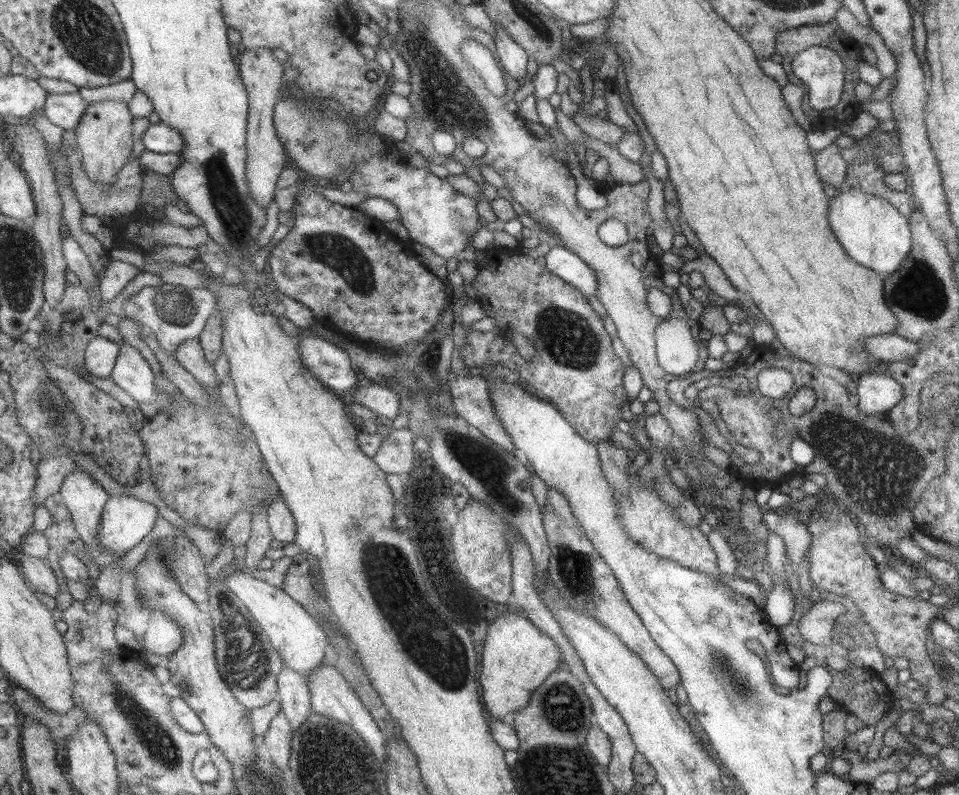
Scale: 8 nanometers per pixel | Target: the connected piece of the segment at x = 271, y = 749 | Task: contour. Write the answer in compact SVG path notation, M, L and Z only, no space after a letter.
M281 708L271 722L268 730L264 733L263 746L266 748L271 764L275 764L279 770L287 768L287 758L289 758L289 744L291 744L292 728L283 716Z

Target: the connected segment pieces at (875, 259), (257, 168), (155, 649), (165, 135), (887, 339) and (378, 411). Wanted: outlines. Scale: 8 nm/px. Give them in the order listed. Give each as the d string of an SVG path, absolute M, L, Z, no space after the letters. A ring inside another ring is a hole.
M851 187L837 189L838 194L831 198L827 210L827 221L837 243L855 263L873 270L881 280L889 278L911 250L908 219L881 197Z
M267 48L246 49L240 55L237 68L248 98L245 178L253 200L263 210L266 210L273 201L273 192L276 189L275 181L283 170L286 158L284 148L276 137L272 123L273 109L280 96L281 76L283 76L284 68L280 60L273 56L271 50L267 50Z
M160 610L151 611L146 630L140 643L143 649L153 654L169 656L182 641L180 628Z
M161 121L151 123L142 134L141 139L144 150L157 154L178 154L184 147L184 140L180 138L180 134Z
M894 332L865 338L863 349L869 357L881 362L913 359L913 356L919 352L917 344L896 335Z
M359 383L351 392L341 395L347 403L357 403L374 412L378 418L393 419L398 414L398 396L380 384Z

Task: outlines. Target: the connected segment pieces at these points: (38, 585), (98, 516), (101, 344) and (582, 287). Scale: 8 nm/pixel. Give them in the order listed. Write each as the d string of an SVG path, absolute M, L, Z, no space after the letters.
M24 555L21 558L21 569L27 581L39 592L45 593L53 598L60 593L60 582L47 560L42 558Z
M79 468L73 469L65 477L65 482L63 482L63 487L60 493L72 512L77 532L84 540L86 547L90 550L93 560L99 564L100 568L112 565L113 562L121 557L121 554L112 554L112 552L108 552L106 548L102 548L102 546L97 542L97 535L100 529L103 512L105 512L107 499L109 498L107 490L105 490L101 484L98 484L97 480L95 480L93 476L89 476L89 472L85 472L85 470Z
M97 336L91 340L87 348L86 370L95 377L107 378L114 368L114 362L119 356L119 348L115 342Z
M555 245L544 256L545 271L581 291L586 297L595 295L597 281L591 268L573 252Z

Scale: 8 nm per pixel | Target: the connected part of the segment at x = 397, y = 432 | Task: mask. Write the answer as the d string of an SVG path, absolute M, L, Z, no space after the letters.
M387 428L387 433L372 456L373 462L385 473L405 474L411 471L417 452L413 450L415 436L408 428Z

